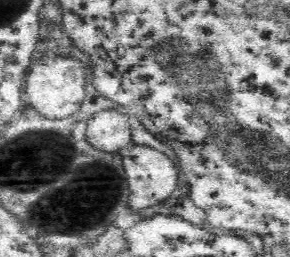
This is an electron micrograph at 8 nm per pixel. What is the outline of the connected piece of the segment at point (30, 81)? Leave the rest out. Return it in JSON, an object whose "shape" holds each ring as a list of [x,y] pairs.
{"shape":[[[64,56],[44,58],[30,68],[30,74],[26,78],[26,96],[32,108],[36,108],[42,116],[50,120],[62,120],[80,110],[86,94],[85,84],[84,68],[76,60]]]}

